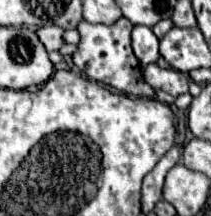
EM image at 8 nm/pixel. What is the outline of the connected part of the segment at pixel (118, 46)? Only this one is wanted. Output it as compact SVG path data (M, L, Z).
M121 17L113 27L91 25L87 21L81 21L77 29L81 33L81 41L79 41L79 51L73 55L73 61L89 79L101 81L103 85L109 85L117 89L119 93L133 95L133 97L153 97L155 95L155 91L145 83L137 57L133 55L133 49L131 49L133 25L125 17Z

